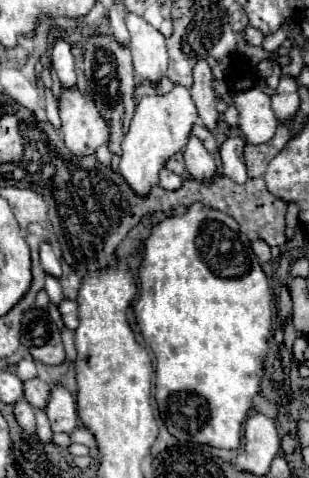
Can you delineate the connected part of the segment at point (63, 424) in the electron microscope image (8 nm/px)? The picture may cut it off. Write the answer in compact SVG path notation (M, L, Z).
M56 383L52 387L50 397L48 397L48 405L46 405L44 413L50 419L52 431L70 433L76 427L76 423L78 423L76 399L72 397L72 393L62 383Z

